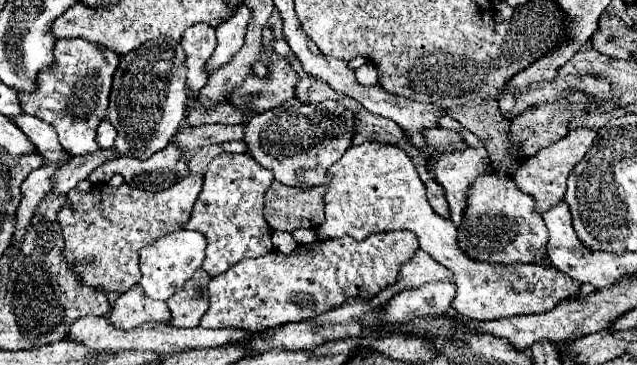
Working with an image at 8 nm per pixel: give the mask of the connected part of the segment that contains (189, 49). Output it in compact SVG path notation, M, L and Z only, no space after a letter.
M192 24L184 30L180 44L186 52L186 86L190 88L190 92L198 94L208 82L206 62L216 48L216 28L210 28L210 24Z

